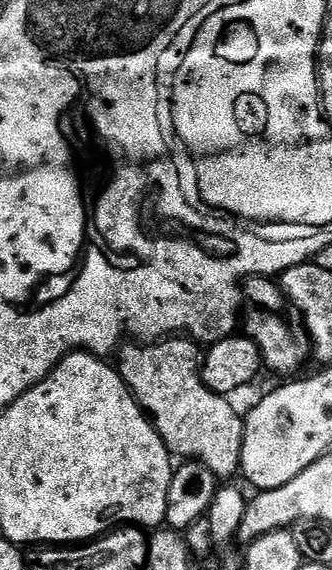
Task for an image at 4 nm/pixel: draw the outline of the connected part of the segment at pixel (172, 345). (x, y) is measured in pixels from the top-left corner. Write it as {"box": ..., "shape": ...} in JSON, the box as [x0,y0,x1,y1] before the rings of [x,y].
{"box":[115,336,245,480],"shape":[[[170,336],[152,344],[125,344],[116,355],[115,369],[125,381],[125,386],[137,401],[137,405],[151,419],[157,435],[163,440],[170,455],[177,460],[196,460],[217,480],[229,480],[241,469],[243,436],[245,435],[244,417],[232,406],[224,394],[216,394],[203,384],[201,379],[202,351],[198,343],[188,336]]]}

